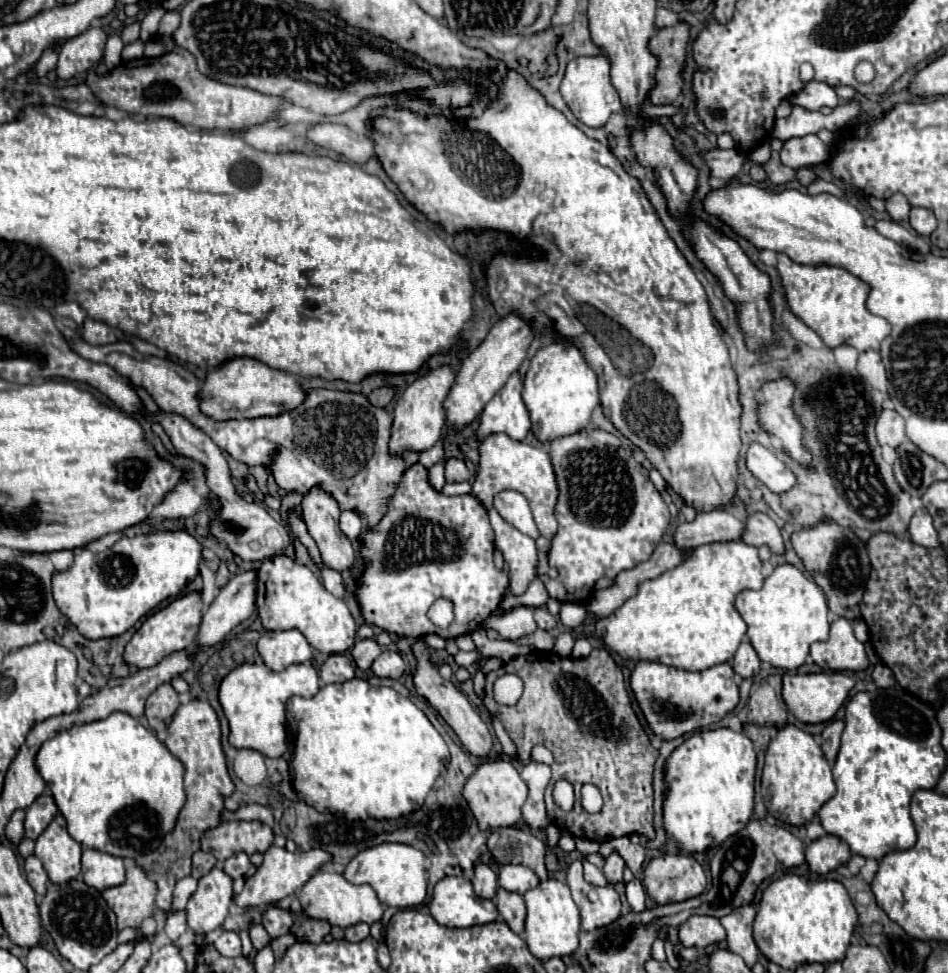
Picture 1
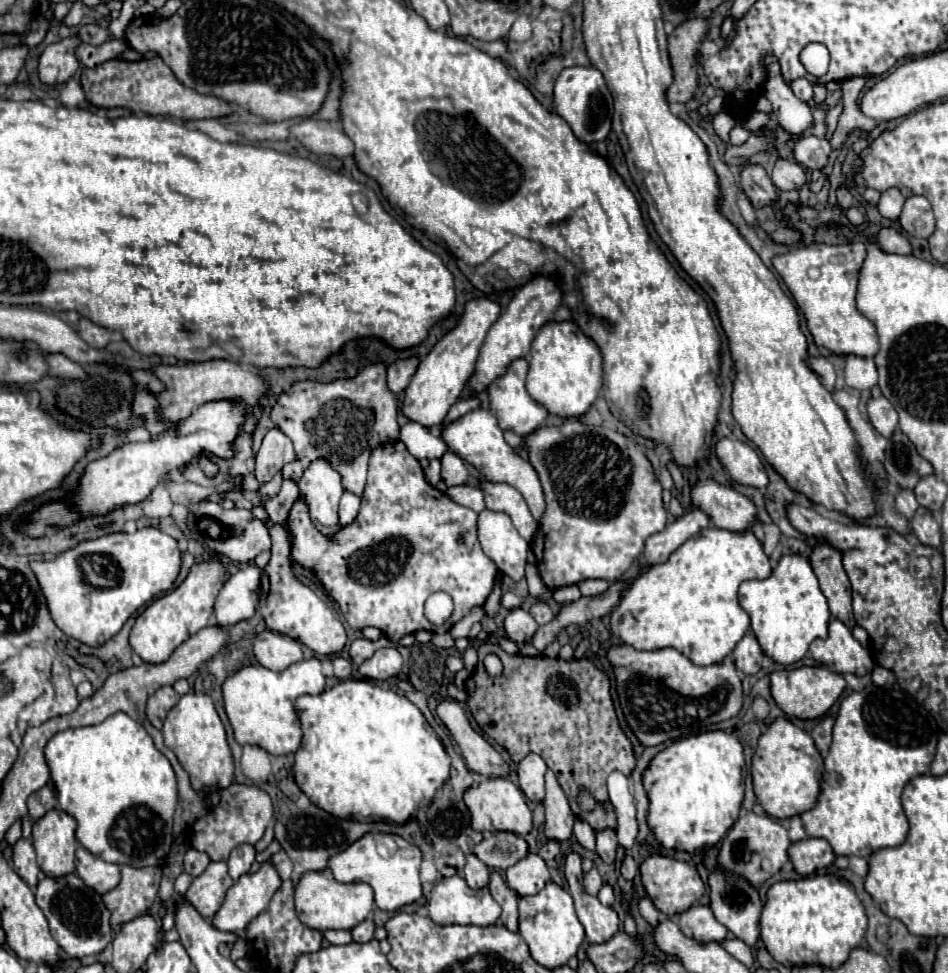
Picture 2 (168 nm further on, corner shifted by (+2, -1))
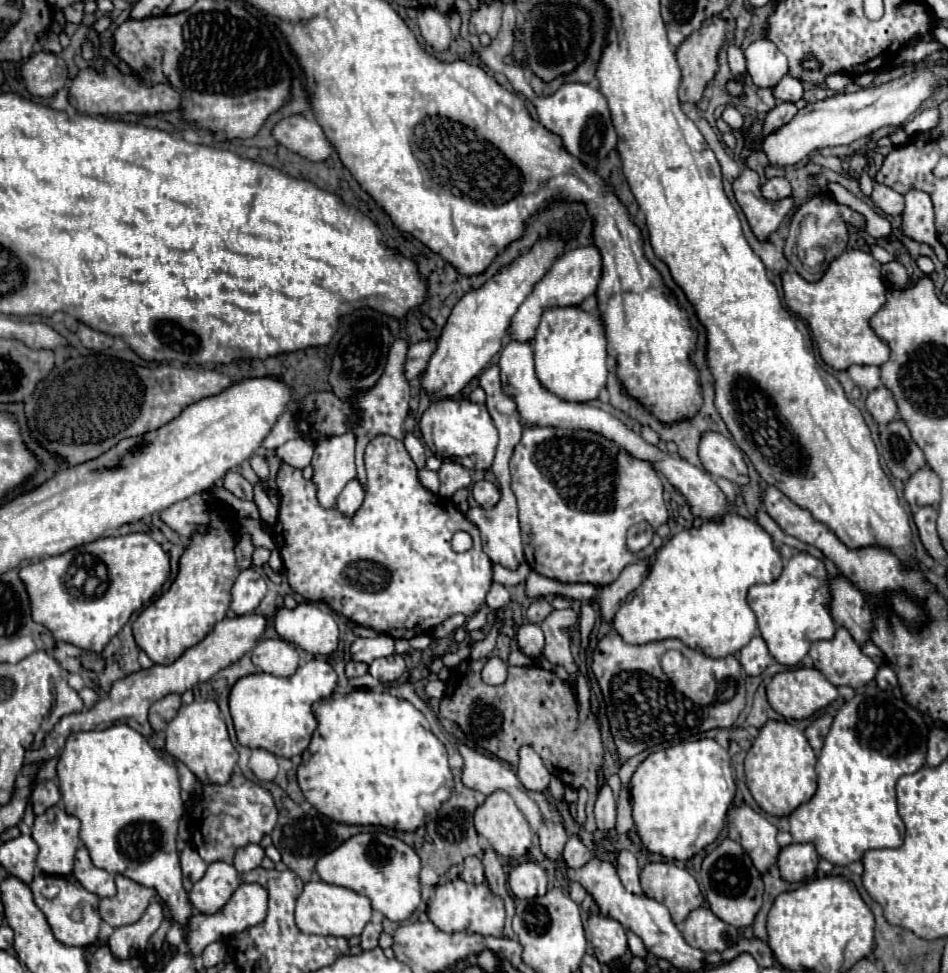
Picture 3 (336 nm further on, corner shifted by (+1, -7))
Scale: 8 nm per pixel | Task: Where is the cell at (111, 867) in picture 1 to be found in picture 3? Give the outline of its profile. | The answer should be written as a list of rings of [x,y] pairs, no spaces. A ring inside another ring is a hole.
[[[81,846],[75,854],[75,868],[73,868],[73,876],[81,882],[81,886],[93,894],[97,894],[99,898],[109,898],[115,894],[115,882],[113,882],[113,874],[97,868],[85,846]]]

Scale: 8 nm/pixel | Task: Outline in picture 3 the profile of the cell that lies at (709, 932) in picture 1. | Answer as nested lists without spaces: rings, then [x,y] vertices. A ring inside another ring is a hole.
[[[709,908],[693,910],[685,920],[683,938],[703,952],[723,952],[739,942],[739,928],[717,918]]]

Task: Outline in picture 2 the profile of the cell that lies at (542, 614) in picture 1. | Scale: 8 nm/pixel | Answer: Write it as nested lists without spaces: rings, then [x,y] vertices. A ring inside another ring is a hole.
[[[546,602],[534,604],[534,606],[530,608],[530,614],[534,616],[534,620],[536,620],[540,626],[544,626],[544,624],[548,624],[548,622],[554,620],[554,612],[552,612],[552,608],[550,608]]]

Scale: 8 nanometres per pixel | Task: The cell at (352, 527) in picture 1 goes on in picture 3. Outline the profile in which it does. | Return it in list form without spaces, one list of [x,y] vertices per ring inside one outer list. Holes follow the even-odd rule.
[[[353,478],[353,480],[349,480],[345,484],[343,492],[339,494],[339,498],[337,498],[337,510],[341,510],[345,516],[353,516],[359,510],[363,498],[365,498],[363,486],[361,486],[361,482],[357,478]]]

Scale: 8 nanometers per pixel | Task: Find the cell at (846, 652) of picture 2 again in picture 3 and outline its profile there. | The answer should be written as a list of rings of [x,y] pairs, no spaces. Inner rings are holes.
[[[839,626],[833,640],[813,642],[809,656],[813,666],[833,684],[861,688],[877,674],[877,664],[865,656],[847,628]]]

